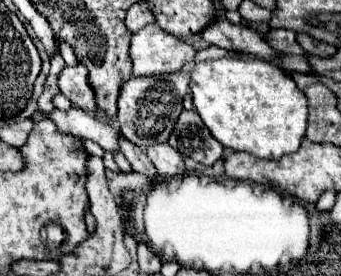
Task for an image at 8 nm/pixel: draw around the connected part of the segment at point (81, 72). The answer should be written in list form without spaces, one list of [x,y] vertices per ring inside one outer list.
[[[78,63],[74,67],[64,67],[62,73],[60,73],[60,79],[58,79],[58,85],[60,85],[60,91],[82,111],[102,119],[104,123],[110,123],[110,117],[106,117],[102,113],[102,109],[98,109],[96,105],[96,97],[94,97],[94,89],[90,87],[90,81],[88,81],[88,69]]]

